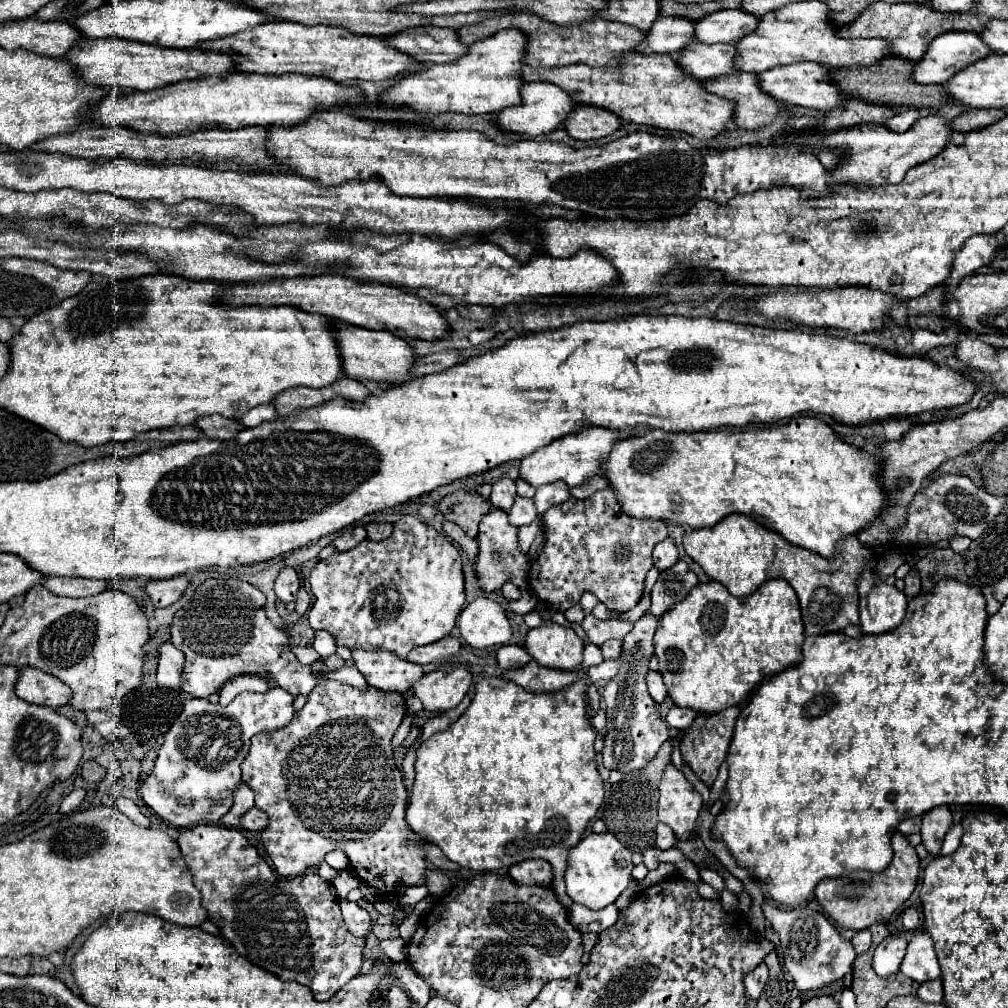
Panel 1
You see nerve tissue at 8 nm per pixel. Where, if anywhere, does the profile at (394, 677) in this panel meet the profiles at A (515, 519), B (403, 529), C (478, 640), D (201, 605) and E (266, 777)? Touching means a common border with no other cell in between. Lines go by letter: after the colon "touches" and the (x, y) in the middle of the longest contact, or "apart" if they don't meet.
A: apart
B: touches (380, 649)
C: apart
D: touches (362, 674)
E: touches (385, 691)

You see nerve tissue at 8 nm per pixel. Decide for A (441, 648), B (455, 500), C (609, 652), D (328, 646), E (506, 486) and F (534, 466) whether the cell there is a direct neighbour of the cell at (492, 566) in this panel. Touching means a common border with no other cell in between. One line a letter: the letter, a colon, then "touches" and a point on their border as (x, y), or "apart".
A: apart
B: touches (480, 521)
C: apart
D: apart
E: touches (500, 509)
F: apart

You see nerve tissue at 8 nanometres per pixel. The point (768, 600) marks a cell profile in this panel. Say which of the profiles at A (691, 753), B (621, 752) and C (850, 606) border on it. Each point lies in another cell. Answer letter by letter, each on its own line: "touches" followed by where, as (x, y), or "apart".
A: touches (720, 710)
B: touches (654, 635)
C: touches (759, 586)

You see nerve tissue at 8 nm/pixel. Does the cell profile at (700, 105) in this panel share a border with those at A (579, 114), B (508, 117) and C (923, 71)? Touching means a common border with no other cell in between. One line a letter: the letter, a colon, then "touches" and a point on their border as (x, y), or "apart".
A: touches (602, 108)
B: touches (556, 86)
C: apart

